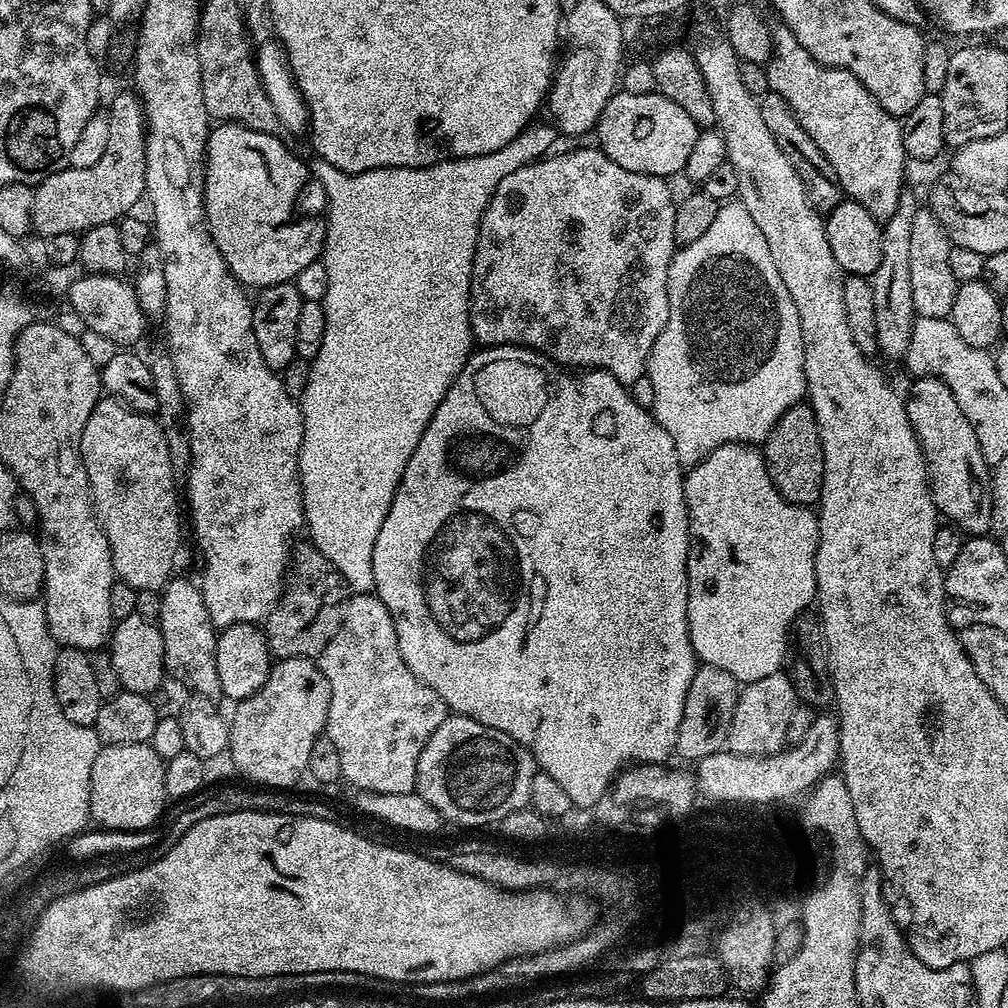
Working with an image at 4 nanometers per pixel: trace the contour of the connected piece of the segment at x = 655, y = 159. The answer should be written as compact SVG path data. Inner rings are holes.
M616 90L606 102L600 120L595 124L600 151L605 152L622 170L634 170L634 174L646 174L661 178L673 178L683 173L690 150L698 135L698 125L670 98L654 91L648 94L630 94Z

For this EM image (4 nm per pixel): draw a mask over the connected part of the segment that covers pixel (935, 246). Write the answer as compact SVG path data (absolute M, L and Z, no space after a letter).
M931 210L917 211L910 233L910 287L914 293L917 317L951 317L958 287L954 273L950 270L950 250L953 246L946 230Z

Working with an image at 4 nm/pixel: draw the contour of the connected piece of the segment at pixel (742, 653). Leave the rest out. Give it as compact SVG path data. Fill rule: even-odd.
M723 444L718 446L718 450L714 450L710 455L706 456L702 462L691 465L687 469L684 477L684 497L686 498L686 506L688 507L688 633L690 634L690 642L692 648L696 652L697 661L709 664L710 666L718 666L718 670L726 670L726 674L734 674L734 678L741 684L746 685L750 682L758 682L758 678L766 678L766 674L774 674L781 671L785 667L784 655L788 652L788 644L790 648L790 633L793 631L797 616L805 611L804 608L810 605L816 598L816 551L818 550L818 542L820 541L820 521L817 513L811 507L803 504L791 504L786 502L786 498L782 498L782 494L778 494L778 490L774 486L774 482L770 478L770 474L766 470L766 462L763 455L755 447L747 444Z

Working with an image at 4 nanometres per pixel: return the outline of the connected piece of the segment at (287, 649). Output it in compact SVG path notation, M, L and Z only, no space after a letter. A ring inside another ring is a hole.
M311 542L298 544L294 548L295 564L297 560L296 573L293 576L291 573L287 577L279 604L266 618L269 649L273 657L281 660L301 656L319 657L320 651L328 645L330 638L336 633L336 625L339 625L342 615L342 606L340 601L338 602L344 596L339 590L342 588L340 575L332 568L328 559L317 550L315 544Z

